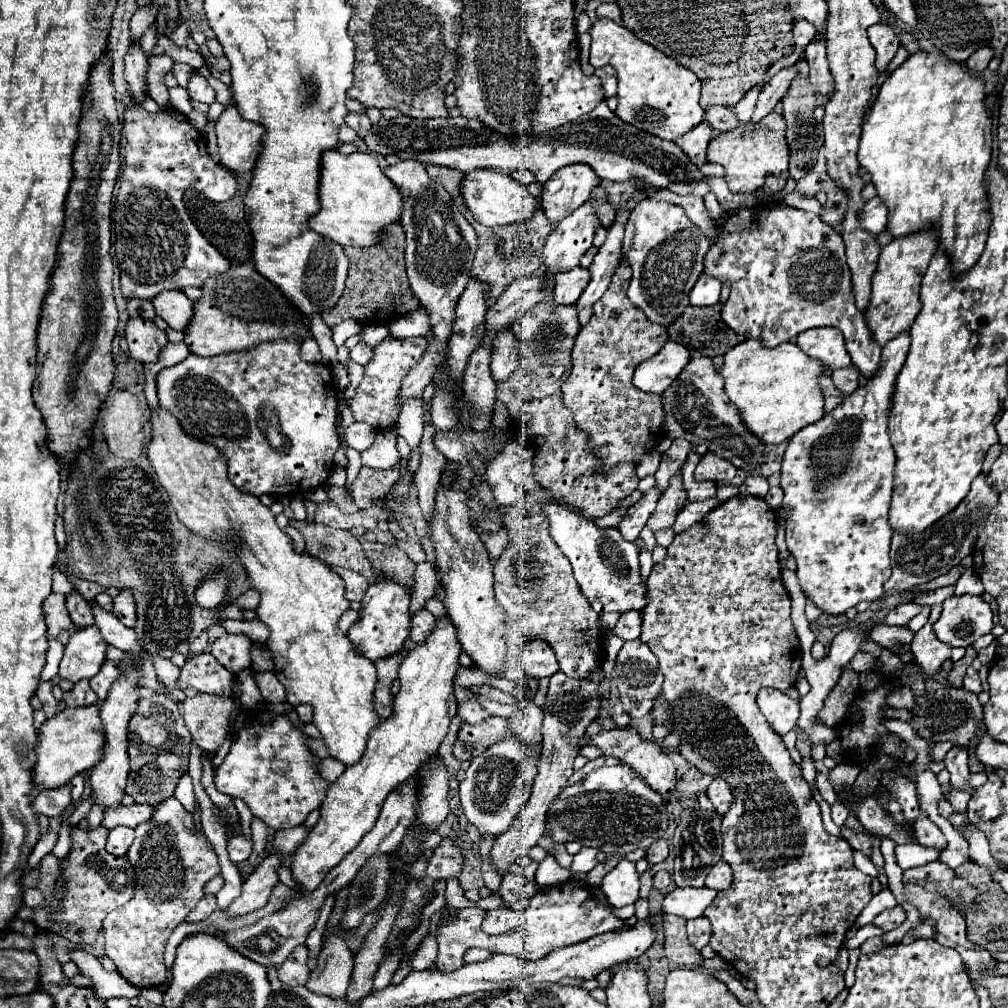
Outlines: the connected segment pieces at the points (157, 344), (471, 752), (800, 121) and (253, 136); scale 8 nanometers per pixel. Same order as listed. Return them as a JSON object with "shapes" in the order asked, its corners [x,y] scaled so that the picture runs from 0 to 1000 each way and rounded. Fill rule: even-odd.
{"shapes":[[[[128,315],[124,325],[124,337],[128,343],[128,351],[142,359],[154,359],[158,353],[158,347],[166,341],[166,333],[160,325],[154,323],[154,319],[144,315]]],[[[485,710],[485,714],[479,714],[477,718],[461,716],[457,718],[457,724],[449,738],[449,750],[453,750],[455,756],[469,754],[485,740],[501,732],[501,728],[503,728],[503,714],[495,710]]],[[[795,56],[791,60],[791,73],[781,89],[781,93],[775,99],[777,103],[777,117],[781,121],[781,143],[785,149],[785,161],[783,161],[783,173],[789,179],[795,179],[811,161],[813,147],[816,145],[816,129],[814,121],[809,119],[809,101],[807,101],[807,89],[803,89],[803,65],[801,60]]],[[[225,105],[213,129],[219,165],[233,175],[247,173],[259,151],[259,135],[263,133],[261,125],[241,119],[235,105]]]]}

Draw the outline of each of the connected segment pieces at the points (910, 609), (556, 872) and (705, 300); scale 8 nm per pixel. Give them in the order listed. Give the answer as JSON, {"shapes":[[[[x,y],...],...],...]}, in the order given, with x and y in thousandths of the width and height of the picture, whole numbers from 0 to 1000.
{"shapes":[[[[902,597],[902,599],[892,599],[888,601],[888,605],[880,607],[876,617],[882,619],[882,621],[898,621],[906,611],[910,611],[914,607],[914,601],[910,601],[908,597]]],[[[547,847],[535,857],[535,863],[533,863],[533,869],[531,869],[533,877],[539,879],[539,881],[541,879],[555,879],[555,877],[563,875],[564,871],[566,871],[566,865],[557,861]]],[[[697,270],[691,278],[691,282],[686,288],[686,294],[684,294],[686,302],[688,304],[707,304],[707,302],[711,302],[713,294],[715,294],[715,284],[717,284],[715,278]]]]}

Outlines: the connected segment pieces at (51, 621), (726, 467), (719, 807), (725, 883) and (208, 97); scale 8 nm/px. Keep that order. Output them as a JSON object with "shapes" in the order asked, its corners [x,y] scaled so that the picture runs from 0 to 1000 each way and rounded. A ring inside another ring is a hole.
{"shapes":[[[[51,589],[45,595],[43,605],[45,605],[45,617],[49,621],[49,631],[57,633],[57,629],[70,619],[68,607],[64,603],[64,591],[63,589]]],[[[701,448],[695,454],[695,458],[691,460],[689,474],[691,476],[705,476],[711,480],[725,480],[729,468],[731,468],[731,464],[723,456],[711,454],[707,448]]],[[[709,772],[705,776],[705,780],[701,782],[701,790],[703,790],[705,798],[709,800],[709,804],[713,808],[719,808],[723,804],[723,800],[725,800],[725,794],[727,794],[725,784],[723,784],[723,780],[721,780],[721,776],[717,772]]],[[[715,853],[715,855],[711,855],[711,859],[707,859],[705,865],[701,867],[699,879],[713,885],[713,883],[721,883],[721,881],[725,879],[725,873],[727,873],[725,859],[723,859],[719,853]]],[[[193,71],[193,73],[189,75],[186,89],[188,89],[188,95],[189,95],[191,99],[195,99],[195,101],[201,101],[201,103],[207,103],[207,105],[213,101],[211,87],[205,83],[205,79],[203,79],[197,71]]]]}

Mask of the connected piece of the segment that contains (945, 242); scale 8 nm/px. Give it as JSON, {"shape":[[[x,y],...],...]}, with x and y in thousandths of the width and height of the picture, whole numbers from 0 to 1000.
{"shape":[[[914,50],[902,56],[874,83],[864,113],[856,121],[850,153],[854,165],[864,173],[870,192],[882,206],[880,230],[886,232],[886,236],[892,236],[922,224],[932,224],[932,246],[943,254],[947,274],[953,274],[967,264],[969,256],[975,250],[983,224],[977,169],[983,159],[985,115],[977,105],[977,97],[977,79],[971,73],[961,71],[947,62],[941,62],[938,56]]]}

